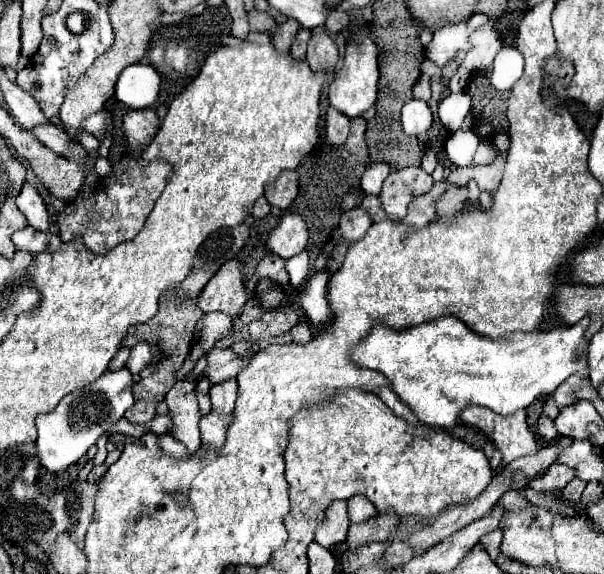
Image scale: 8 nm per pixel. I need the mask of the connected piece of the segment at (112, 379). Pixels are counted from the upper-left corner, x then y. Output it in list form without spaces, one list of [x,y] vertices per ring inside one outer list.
[[[127,368],[105,372],[95,382],[91,382],[87,390],[75,390],[67,394],[53,412],[37,416],[37,452],[41,456],[41,464],[49,472],[61,472],[67,466],[75,464],[97,442],[97,438],[107,432],[125,414],[127,408],[133,406],[131,386],[133,376]]]

